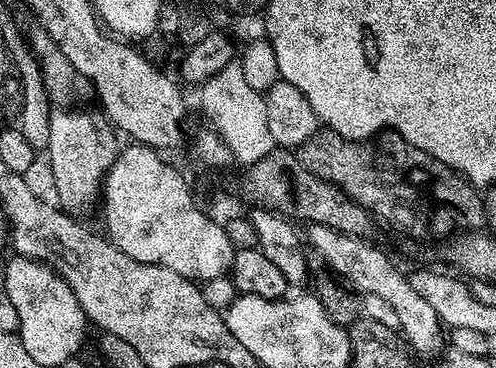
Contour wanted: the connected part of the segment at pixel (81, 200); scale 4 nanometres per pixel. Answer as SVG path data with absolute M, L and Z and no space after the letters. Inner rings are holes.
M53 108L50 117L50 137L46 150L48 163L52 166L52 179L56 182L56 195L59 206L68 214L77 217L83 216L83 211L88 211L92 207L92 202L97 202L104 186L104 177L108 170L114 165L116 158L120 156L122 143L119 143L118 132L108 121L108 116L99 110L93 111L62 111L63 108Z

